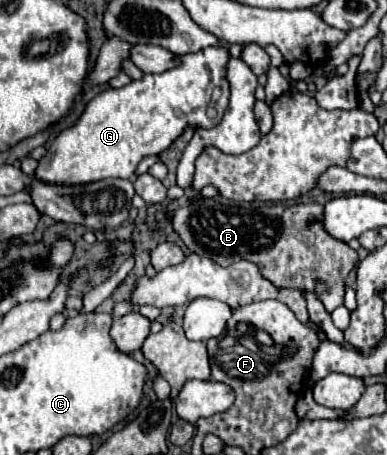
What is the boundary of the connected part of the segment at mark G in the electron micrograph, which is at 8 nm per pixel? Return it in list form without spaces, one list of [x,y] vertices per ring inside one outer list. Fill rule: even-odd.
[[[208,47],[198,53],[180,55],[180,67],[168,69],[158,75],[144,75],[140,81],[132,81],[130,85],[122,89],[110,89],[100,95],[96,95],[88,105],[78,123],[66,131],[62,131],[50,145],[48,153],[40,159],[38,169],[34,173],[36,181],[50,183],[50,185],[82,185],[82,183],[94,183],[108,177],[120,177],[130,179],[138,167],[138,163],[148,155],[160,155],[166,151],[172,141],[190,125],[190,127],[214,127],[228,105],[228,91],[226,79],[224,79],[224,67],[228,63],[228,51],[224,47]],[[216,89],[220,91],[220,97],[214,101],[216,113],[210,115],[210,105]]]

